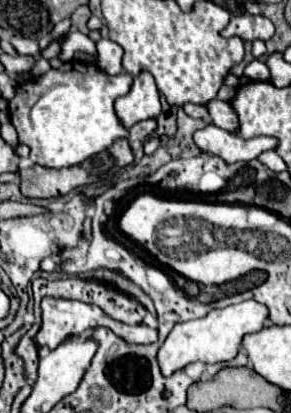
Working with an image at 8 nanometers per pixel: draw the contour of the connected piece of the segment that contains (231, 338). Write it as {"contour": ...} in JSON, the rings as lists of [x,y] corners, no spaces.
{"contour":[[[245,300],[241,304],[233,304],[233,306],[227,306],[221,310],[211,310],[203,318],[175,324],[175,328],[167,336],[167,340],[161,346],[159,356],[157,356],[163,376],[171,376],[175,370],[181,370],[187,364],[197,362],[197,360],[207,362],[207,364],[233,360],[239,352],[243,336],[263,330],[267,324],[267,318],[269,318],[269,310],[265,304],[259,304],[255,300]]]}

